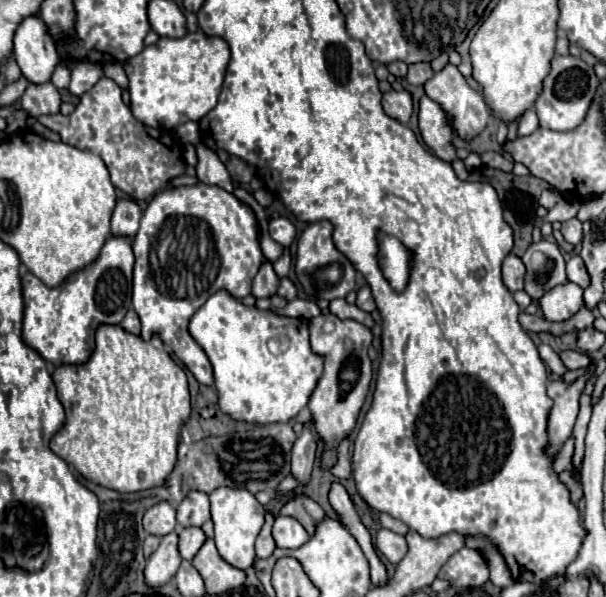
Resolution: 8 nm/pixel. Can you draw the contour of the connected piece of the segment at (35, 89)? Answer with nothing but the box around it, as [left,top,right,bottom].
[22,82,60,118]

